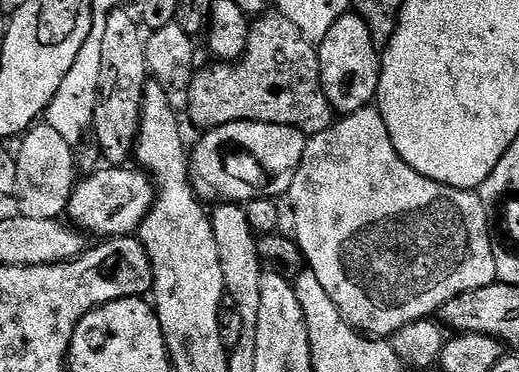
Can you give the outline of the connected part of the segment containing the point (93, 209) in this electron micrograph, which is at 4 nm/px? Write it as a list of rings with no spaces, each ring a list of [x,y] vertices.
[[[126,165],[100,167],[91,170],[83,183],[82,180],[75,182],[70,203],[66,206],[69,222],[87,236],[99,235],[97,238],[102,241],[133,236],[154,204],[156,186],[153,178],[141,169],[129,171]]]

